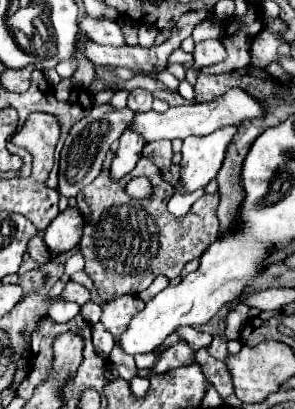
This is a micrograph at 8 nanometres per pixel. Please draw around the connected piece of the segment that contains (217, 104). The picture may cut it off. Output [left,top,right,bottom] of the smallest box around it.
[128,88,264,142]

